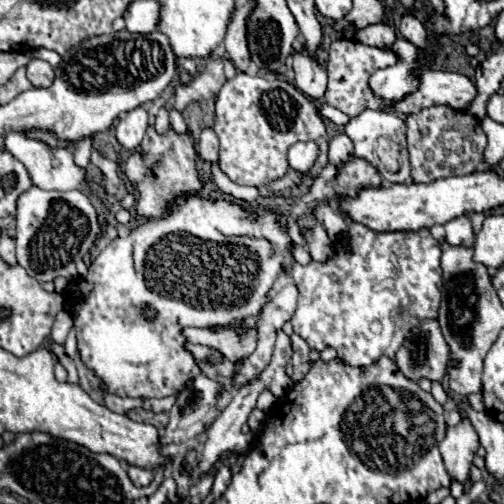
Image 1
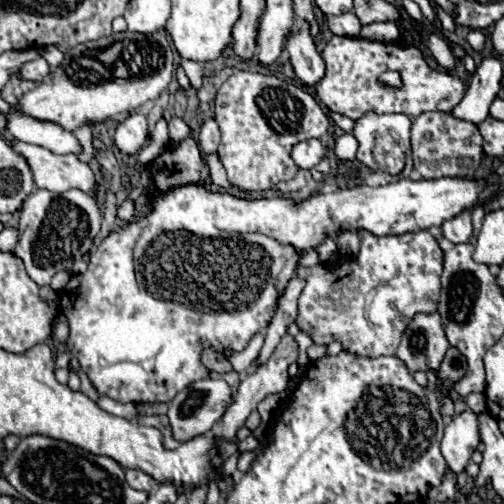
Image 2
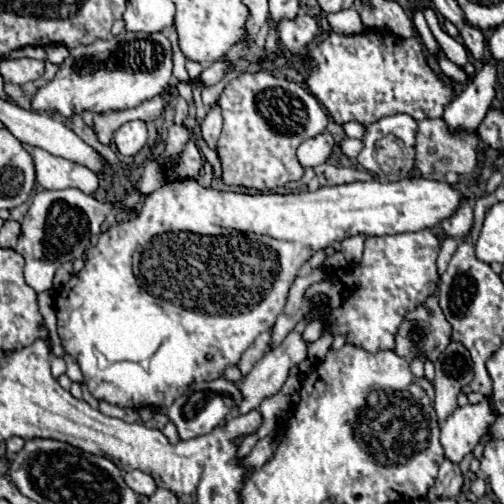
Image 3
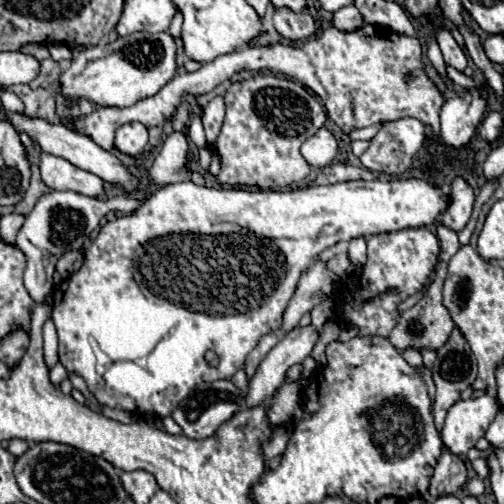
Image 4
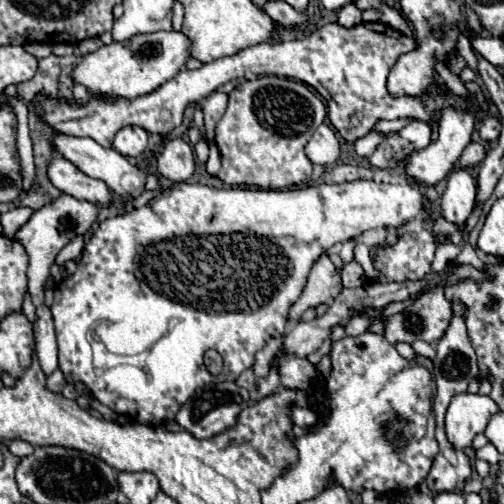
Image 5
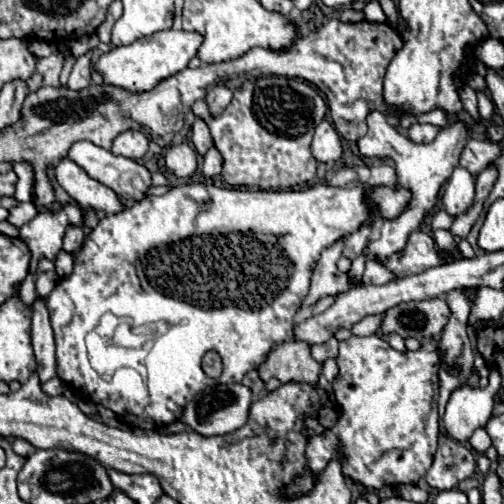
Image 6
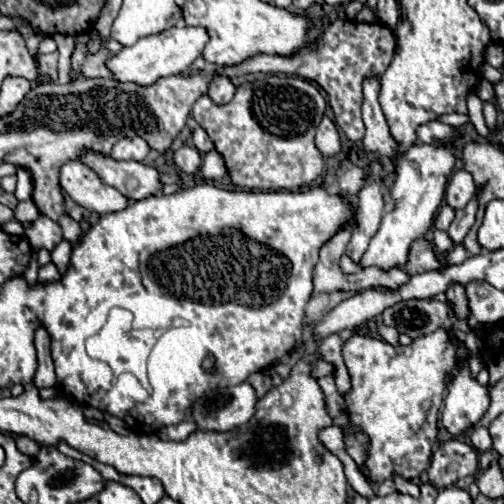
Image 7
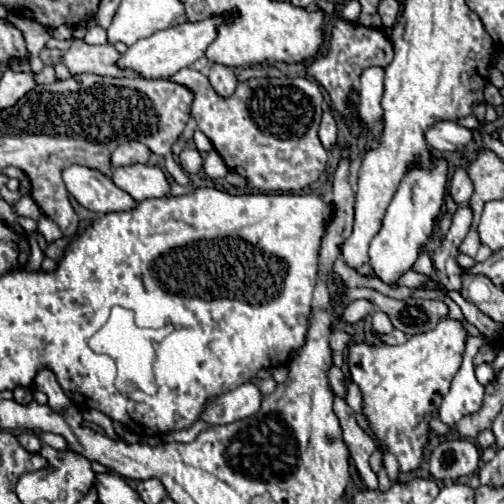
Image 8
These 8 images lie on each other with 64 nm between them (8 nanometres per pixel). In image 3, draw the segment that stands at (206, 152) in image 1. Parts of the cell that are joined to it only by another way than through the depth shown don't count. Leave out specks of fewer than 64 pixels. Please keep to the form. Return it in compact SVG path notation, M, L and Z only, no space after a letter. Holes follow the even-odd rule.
M214 104L214 106L208 110L208 114L206 114L204 122L202 122L204 140L206 140L206 144L208 144L212 150L216 148L216 140L218 140L218 136L220 136L220 130L222 130L222 112L220 112L220 106Z

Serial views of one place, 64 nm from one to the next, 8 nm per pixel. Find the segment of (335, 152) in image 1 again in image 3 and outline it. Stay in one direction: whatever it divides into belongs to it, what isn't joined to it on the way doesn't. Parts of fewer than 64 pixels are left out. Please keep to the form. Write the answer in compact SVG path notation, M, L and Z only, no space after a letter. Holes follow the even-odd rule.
M352 138L342 140L342 152L344 152L348 158L356 158L362 148L364 148L364 142L362 142L362 140L352 140Z

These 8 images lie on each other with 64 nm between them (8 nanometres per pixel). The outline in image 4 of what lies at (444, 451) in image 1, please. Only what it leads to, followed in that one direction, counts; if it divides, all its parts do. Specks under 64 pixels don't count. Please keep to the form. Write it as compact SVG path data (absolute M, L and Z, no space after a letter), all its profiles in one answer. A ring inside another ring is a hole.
M488 394L454 402L442 428L444 446L448 446L456 456L464 456L470 448L474 448L476 440L484 436L498 410L498 400Z

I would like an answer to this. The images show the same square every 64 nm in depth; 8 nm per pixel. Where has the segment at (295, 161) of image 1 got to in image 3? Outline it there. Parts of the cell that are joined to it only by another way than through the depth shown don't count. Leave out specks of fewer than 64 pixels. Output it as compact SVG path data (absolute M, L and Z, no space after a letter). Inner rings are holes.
M322 132L322 134L318 134L318 136L300 144L298 160L304 168L320 166L330 158L332 148L334 148L334 138L328 132Z

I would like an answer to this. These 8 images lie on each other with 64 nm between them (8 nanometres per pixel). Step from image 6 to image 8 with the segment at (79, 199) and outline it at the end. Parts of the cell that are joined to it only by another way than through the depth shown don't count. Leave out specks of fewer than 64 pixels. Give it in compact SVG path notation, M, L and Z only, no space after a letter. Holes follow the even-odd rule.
M70 166L64 170L64 182L68 192L88 210L106 214L106 212L120 212L136 208L136 200L118 188L108 176L84 168L84 166Z

